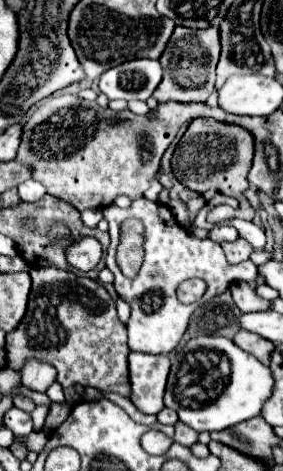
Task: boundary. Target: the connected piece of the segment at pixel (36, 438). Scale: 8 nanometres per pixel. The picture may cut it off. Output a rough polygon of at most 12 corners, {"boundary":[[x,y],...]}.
{"boundary":[[31,433],[17,441],[27,449],[39,453],[47,443],[47,433]]}

